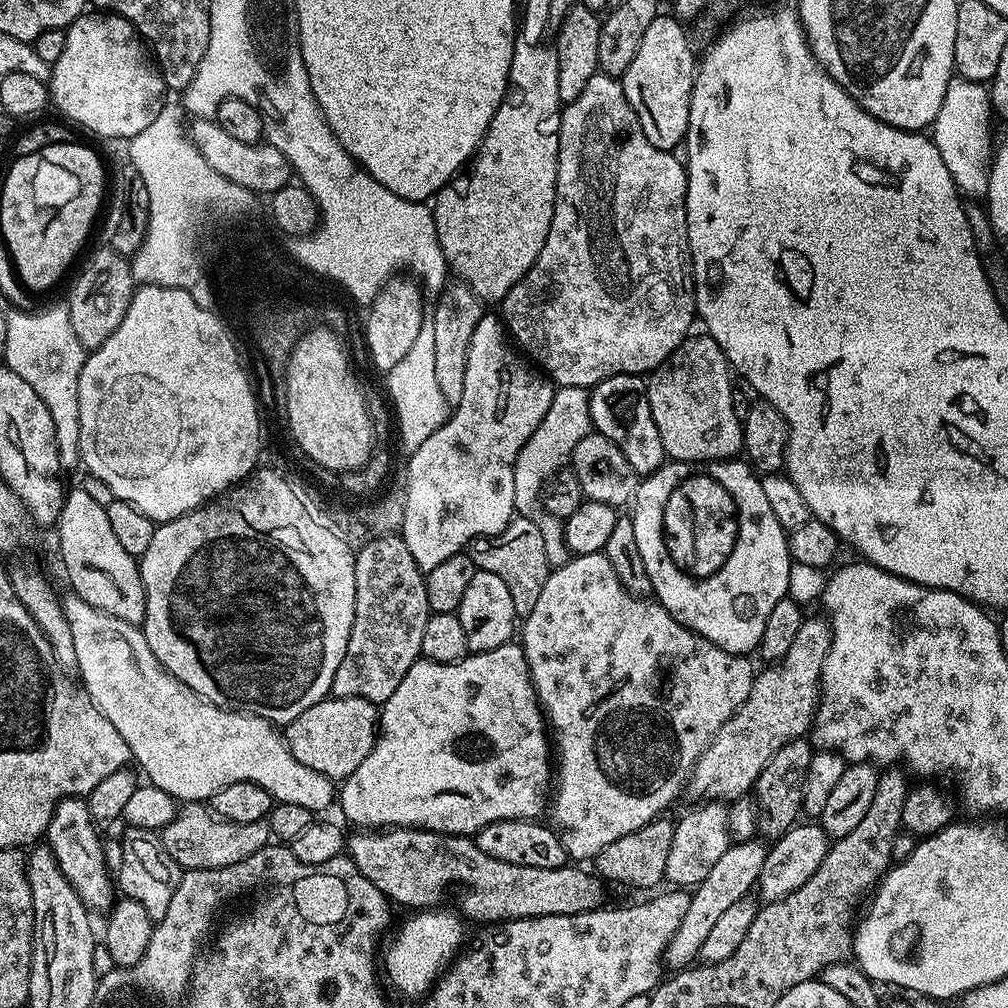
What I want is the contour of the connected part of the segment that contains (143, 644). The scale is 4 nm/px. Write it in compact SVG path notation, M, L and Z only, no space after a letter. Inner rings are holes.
M74 594L65 595L62 603L66 622L70 622L70 638L74 638L79 683L99 712L110 718L114 730L126 738L133 761L137 765L140 763L139 771L148 775L145 776L147 783L158 786L158 790L166 790L177 802L208 802L218 790L226 790L226 786L234 786L234 782L254 782L254 786L262 786L262 790L272 795L276 804L306 806L313 814L326 811L331 804L333 807L338 796L333 781L318 774L318 770L310 770L310 766L302 766L302 762L290 754L288 744L272 721L255 716L253 712L229 710L203 700L161 666L137 625L94 610L94 606L82 602L82 598Z

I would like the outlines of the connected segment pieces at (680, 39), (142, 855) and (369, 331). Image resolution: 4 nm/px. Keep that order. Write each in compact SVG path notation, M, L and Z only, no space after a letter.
M657 14L638 46L638 54L634 54L634 62L630 62L622 77L626 102L634 106L642 134L646 134L650 146L667 152L685 143L690 122L690 94L698 56L692 53L692 44L684 28L687 27L675 16Z
M145 828L123 829L124 836L119 837L122 846L122 866L118 873L118 888L127 899L139 902L146 909L146 914L153 922L160 920L170 906L170 898L174 898L174 890L178 886L182 869L170 854L166 854L166 846L160 841L156 832Z
M393 278L372 299L367 309L368 321L364 324L364 340L368 343L368 356L380 374L387 374L390 370L398 368L402 358L410 354L410 346L418 342L418 334L426 322L423 295L425 296L425 293L415 279Z

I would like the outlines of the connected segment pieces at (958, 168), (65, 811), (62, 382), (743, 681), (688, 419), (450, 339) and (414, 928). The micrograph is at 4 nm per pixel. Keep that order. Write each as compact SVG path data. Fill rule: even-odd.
M956 74L953 75L952 81L946 86L946 95L942 98L942 106L938 110L938 118L934 118L932 127L930 129L930 135L934 146L938 146L938 154L942 154L942 162L946 162L946 170L950 170L950 178L954 178L956 188L961 192L963 197L966 197L969 201L980 202L988 195L988 173L990 171L990 148L988 152L988 116L992 112L992 97L989 89L985 87L981 81L971 80L965 76Z
M83 799L61 800L52 815L52 821L46 833L46 844L52 849L58 866L62 866L62 874L66 874L70 886L74 886L81 902L93 913L104 914L114 903L114 895L112 896L114 880L104 860L104 840L96 831L98 831L97 825Z
M67 307L48 308L45 312L37 310L12 310L6 318L6 350L2 353L3 363L7 364L18 378L24 379L33 390L46 402L46 410L50 410L55 424L56 448L59 450L60 465L63 469L79 463L80 423L78 422L78 378L82 374L82 366L86 359L86 350L82 342L78 342L78 334L74 334L74 326L70 326L70 314Z
M595 552L594 554L582 554L581 556L572 556L566 563L553 567L546 578L546 586L542 586L542 594L535 604L534 610L530 610L530 614L523 617L522 627L518 632L518 643L524 650L524 657L528 663L530 670L530 678L532 685L536 691L536 696L540 700L540 706L544 709L544 719L550 725L551 731L554 733L554 787L550 792L550 812L552 808L552 820L554 831L559 836L562 846L567 850L569 857L576 862L584 862L580 860L595 861L597 854L602 850L606 850L606 846L610 846L610 842L614 842L617 838L622 838L625 834L634 834L634 830L642 830L642 826L646 826L651 820L663 817L664 812L672 803L688 787L688 780L692 776L692 767L698 762L700 755L706 750L706 746L710 746L710 742L718 734L718 730L722 730L722 726L737 710L742 706L742 702L746 702L746 698L752 689L752 681L754 679L754 671L752 672L752 664L747 655L735 656L732 652L722 650L718 646L714 646L706 638L702 638L698 633L692 632L685 624L679 624L673 616L666 611L658 602L647 604L647 599L635 596L630 590L626 590L626 586L622 586L622 582L618 582L618 574L614 574L614 566L610 566L610 558L606 558L603 552Z
M707 334L689 335L647 377L650 414L658 425L665 457L699 464L709 460L731 460L741 455L744 425L732 397L733 373L726 354Z
M463 282L445 283L442 291L435 297L436 309L431 309L430 323L434 326L434 375L438 381L438 390L442 390L445 405L455 406L462 399L465 389L467 350L474 328L484 314L485 305L474 294L470 285Z
M420 910L409 916L412 917L401 926L388 949L385 952L383 949L382 972L402 995L423 998L432 991L438 977L461 951L465 943L465 921L452 910Z

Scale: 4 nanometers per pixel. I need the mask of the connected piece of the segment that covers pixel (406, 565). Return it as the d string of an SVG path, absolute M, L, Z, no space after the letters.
M385 534L369 539L366 546L356 552L354 562L354 626L350 630L350 642L338 670L334 674L331 695L338 698L366 698L371 704L383 705L398 690L398 682L406 678L406 670L421 659L422 633L430 615L426 598L425 573L414 562L403 535Z

